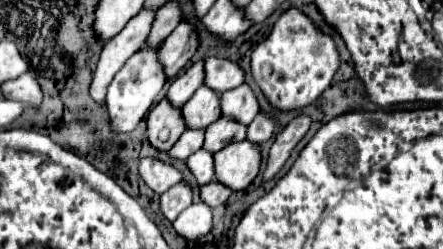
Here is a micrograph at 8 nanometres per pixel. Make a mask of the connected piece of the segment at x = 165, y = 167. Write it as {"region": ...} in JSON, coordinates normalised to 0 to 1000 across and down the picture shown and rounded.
{"region":[[[327,631],[314,647],[314,703],[359,783],[409,727],[409,695],[391,663],[363,655],[345,631]]]}

